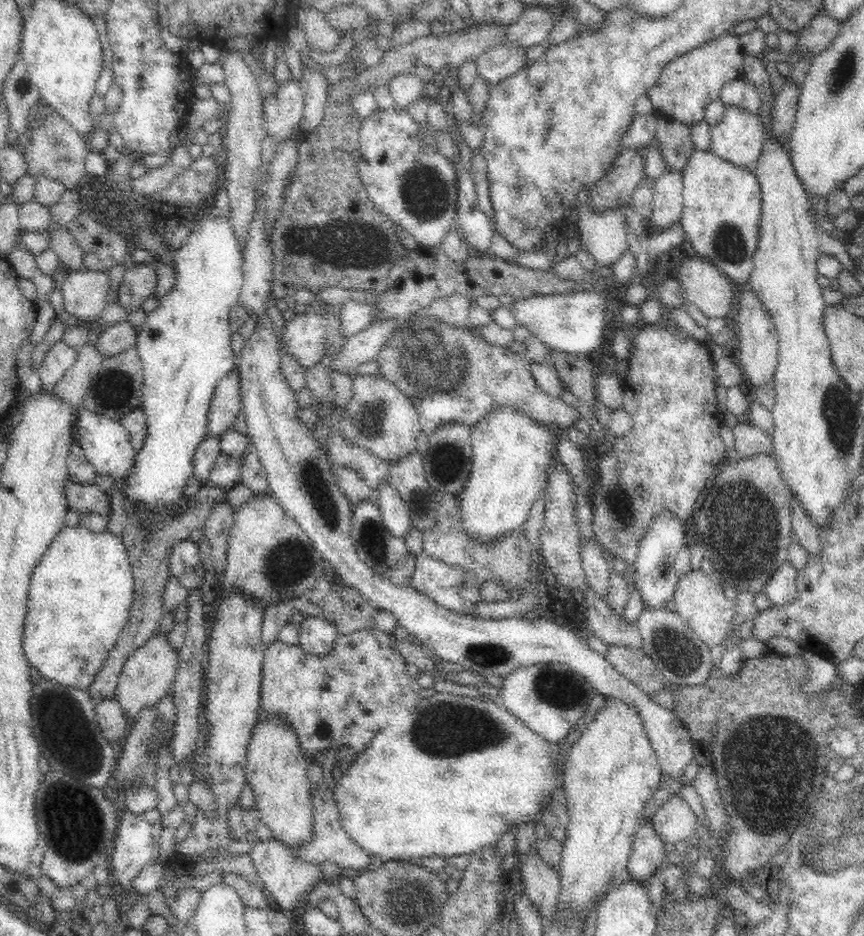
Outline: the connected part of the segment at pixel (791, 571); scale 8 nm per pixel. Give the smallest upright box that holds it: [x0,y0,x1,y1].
[763,559,798,607]

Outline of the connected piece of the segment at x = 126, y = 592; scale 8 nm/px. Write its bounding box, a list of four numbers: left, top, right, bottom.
[23,525,134,693]

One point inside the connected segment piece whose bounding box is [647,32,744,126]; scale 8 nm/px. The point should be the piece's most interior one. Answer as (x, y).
(687, 84)

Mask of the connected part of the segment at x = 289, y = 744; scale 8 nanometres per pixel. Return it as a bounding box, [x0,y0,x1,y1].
[245,713,312,848]

